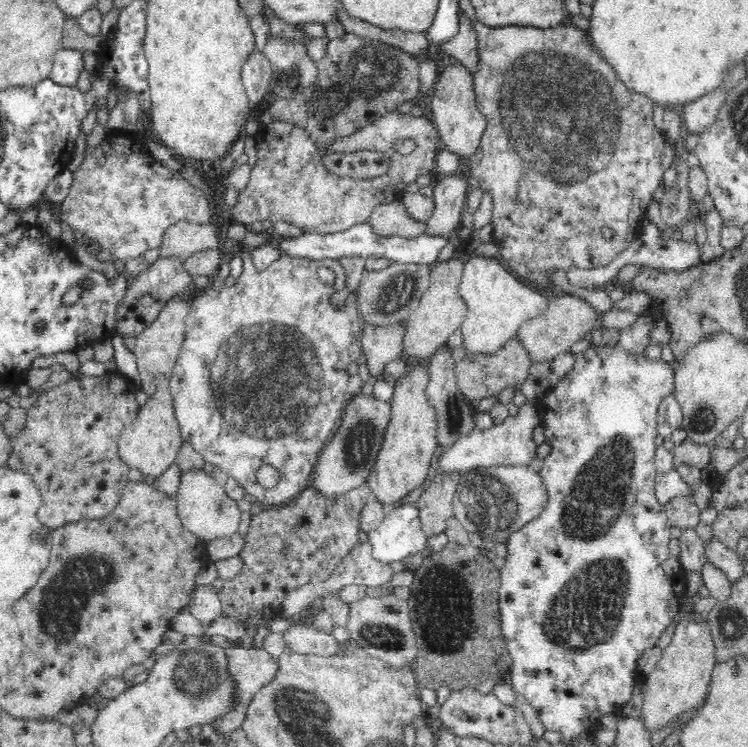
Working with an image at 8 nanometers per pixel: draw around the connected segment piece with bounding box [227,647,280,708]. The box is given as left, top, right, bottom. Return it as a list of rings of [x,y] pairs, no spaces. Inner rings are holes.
[[[234,647],[233,649],[227,650],[230,655],[230,670],[232,674],[237,678],[237,688],[239,688],[239,698],[241,698],[240,706],[243,708],[256,692],[258,692],[262,686],[266,683],[272,682],[278,671],[280,670],[280,656],[274,658],[270,656],[270,652],[262,648],[243,648]]]

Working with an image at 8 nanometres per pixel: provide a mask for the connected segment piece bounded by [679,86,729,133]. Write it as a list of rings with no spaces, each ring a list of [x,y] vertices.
[[[724,86],[718,87],[690,102],[686,102],[679,108],[682,119],[685,120],[688,132],[702,133],[708,124],[716,120],[718,110],[724,104],[729,93],[724,91]]]

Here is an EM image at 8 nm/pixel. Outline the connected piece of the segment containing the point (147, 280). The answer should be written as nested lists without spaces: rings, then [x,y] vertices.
[[[160,256],[135,277],[131,278],[128,294],[122,299],[118,311],[118,322],[115,332],[136,337],[152,320],[156,320],[160,308],[169,297],[186,294],[192,297],[195,284],[192,276],[182,267],[182,260],[177,256]]]

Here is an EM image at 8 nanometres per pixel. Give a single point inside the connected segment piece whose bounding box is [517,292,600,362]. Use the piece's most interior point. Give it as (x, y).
(568, 318)

